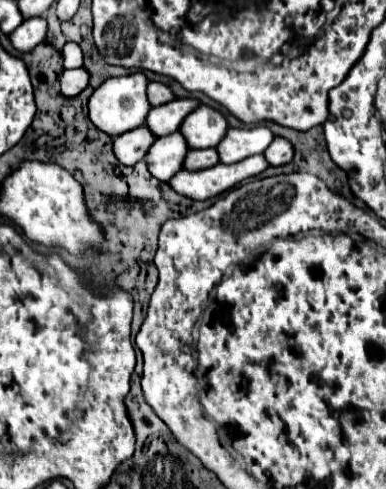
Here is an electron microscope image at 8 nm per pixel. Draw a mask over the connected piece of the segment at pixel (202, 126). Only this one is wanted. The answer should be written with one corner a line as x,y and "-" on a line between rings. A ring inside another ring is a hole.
199,105
195,111
189,113
189,117
179,127
183,137
187,139
189,149
217,147
217,143
225,137
227,129
229,123
225,115
209,105

